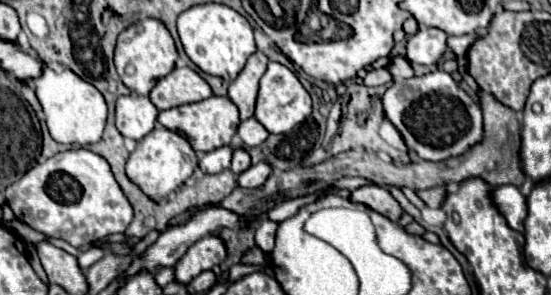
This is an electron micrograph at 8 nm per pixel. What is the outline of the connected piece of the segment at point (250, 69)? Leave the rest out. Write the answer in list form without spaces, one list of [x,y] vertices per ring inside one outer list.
[[[256,50],[248,58],[244,70],[228,86],[228,98],[238,106],[240,120],[246,120],[246,118],[254,116],[254,106],[256,106],[256,96],[258,96],[258,82],[262,78],[262,74],[266,72],[266,66],[268,66],[268,58],[260,50]]]

